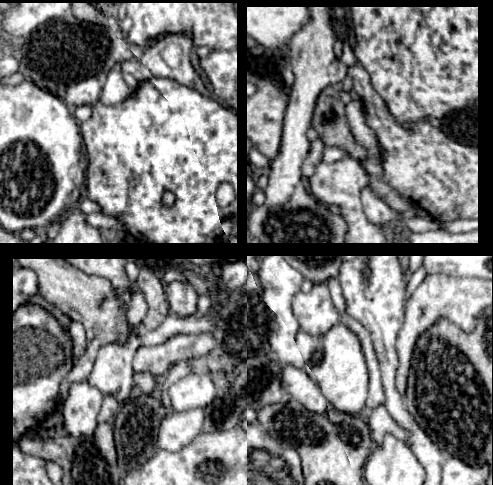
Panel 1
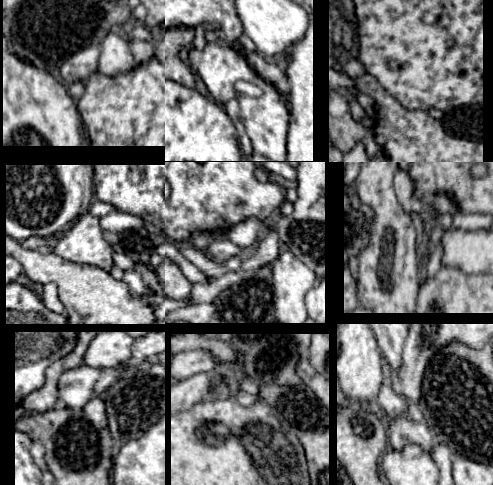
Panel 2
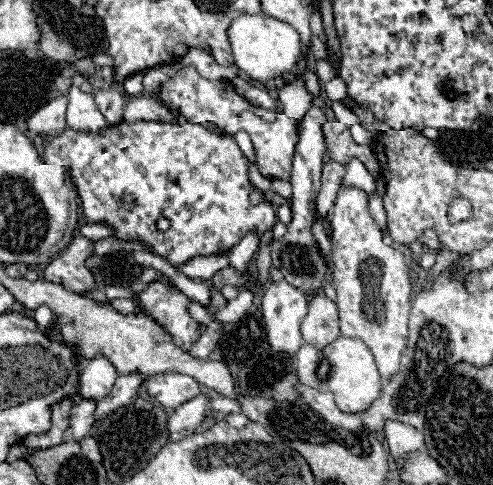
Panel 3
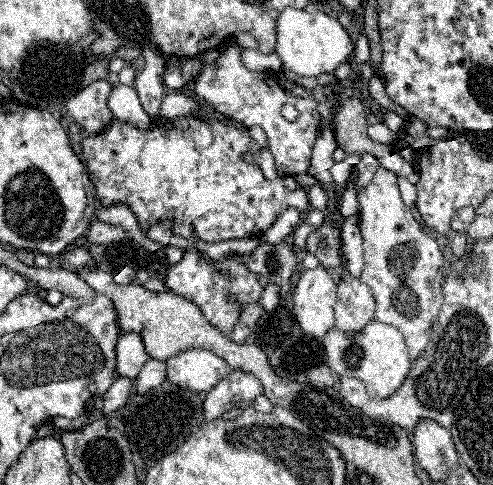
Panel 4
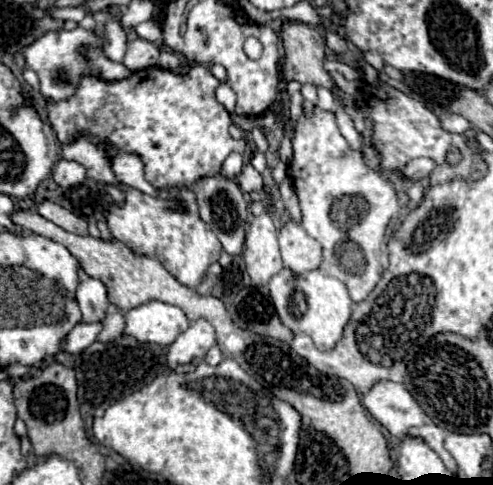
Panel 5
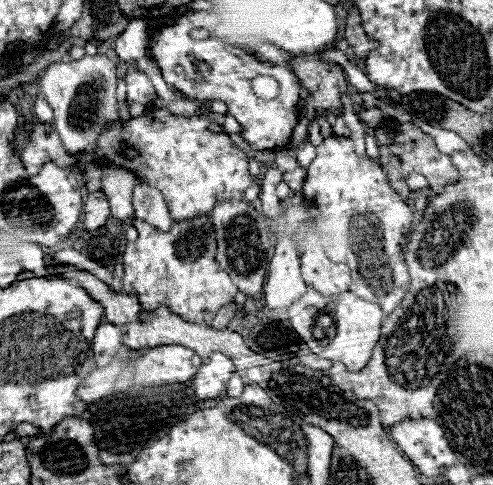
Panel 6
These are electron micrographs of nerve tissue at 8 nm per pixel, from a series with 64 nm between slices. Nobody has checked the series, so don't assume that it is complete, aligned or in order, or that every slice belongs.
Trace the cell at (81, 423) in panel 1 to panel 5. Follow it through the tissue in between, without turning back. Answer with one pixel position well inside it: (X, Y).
(84, 335)

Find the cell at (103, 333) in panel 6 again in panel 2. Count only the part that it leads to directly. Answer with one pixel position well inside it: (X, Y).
(111, 349)

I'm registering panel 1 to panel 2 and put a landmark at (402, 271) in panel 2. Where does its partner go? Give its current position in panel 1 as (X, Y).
(387, 276)

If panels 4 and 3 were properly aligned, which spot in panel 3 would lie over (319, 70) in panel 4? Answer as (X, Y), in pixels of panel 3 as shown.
(279, 75)

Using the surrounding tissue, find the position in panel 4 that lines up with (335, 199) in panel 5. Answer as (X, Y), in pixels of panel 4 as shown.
(389, 247)

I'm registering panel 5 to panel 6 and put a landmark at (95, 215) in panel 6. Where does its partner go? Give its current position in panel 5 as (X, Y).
(68, 169)

